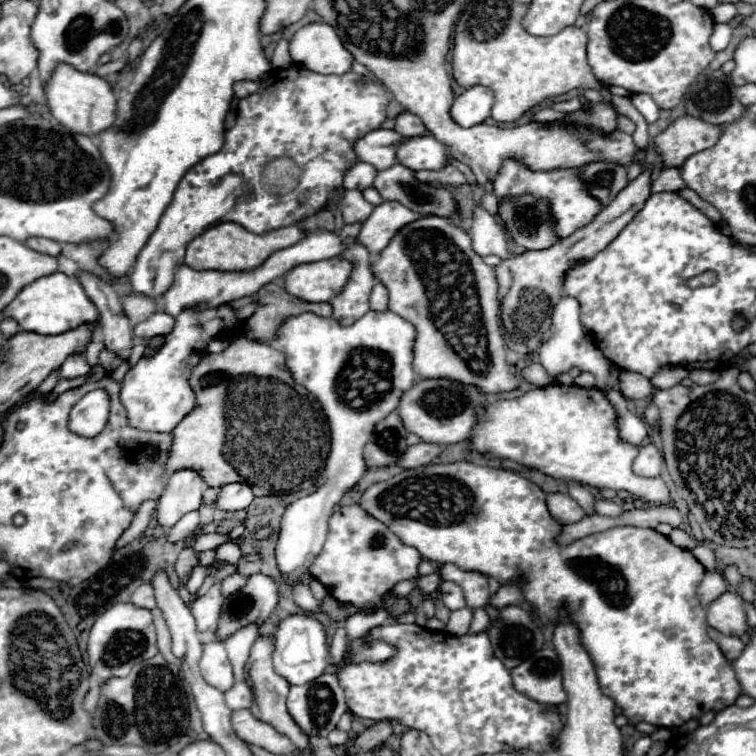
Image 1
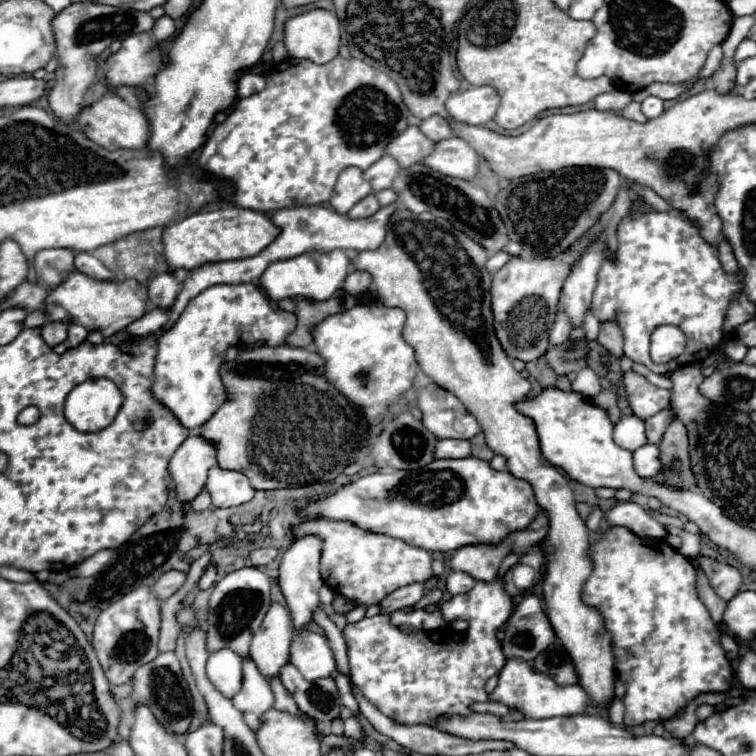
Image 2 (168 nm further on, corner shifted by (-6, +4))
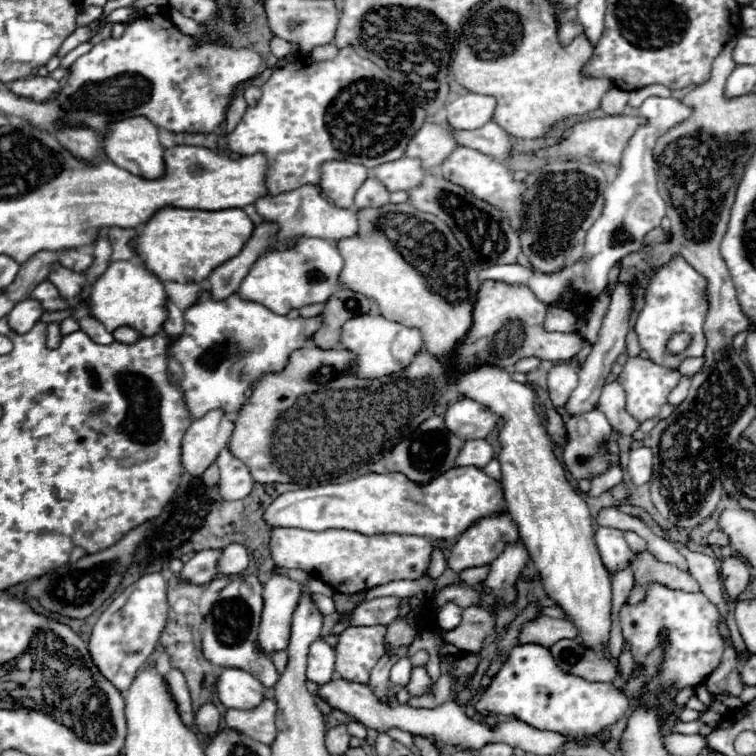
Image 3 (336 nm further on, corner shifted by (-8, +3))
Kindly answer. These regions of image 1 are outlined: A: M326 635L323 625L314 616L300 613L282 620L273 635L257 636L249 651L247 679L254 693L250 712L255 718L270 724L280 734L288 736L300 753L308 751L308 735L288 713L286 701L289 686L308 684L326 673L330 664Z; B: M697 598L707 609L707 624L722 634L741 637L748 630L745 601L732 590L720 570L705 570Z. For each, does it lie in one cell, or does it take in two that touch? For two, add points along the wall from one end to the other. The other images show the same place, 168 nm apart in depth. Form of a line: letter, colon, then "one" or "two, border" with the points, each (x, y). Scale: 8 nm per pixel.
A: two, border (273, 635), (273, 669), (291, 684)
B: two, border (730, 589), (724, 591), (706, 608)

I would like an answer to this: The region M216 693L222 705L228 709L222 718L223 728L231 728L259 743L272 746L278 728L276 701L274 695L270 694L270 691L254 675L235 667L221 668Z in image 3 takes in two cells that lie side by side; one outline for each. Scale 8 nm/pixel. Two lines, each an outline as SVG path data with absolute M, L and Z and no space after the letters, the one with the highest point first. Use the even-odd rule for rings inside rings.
M235 667L220 669L216 693L224 707L238 710L258 707L270 695L254 675Z
M270 694L258 705L245 710L228 709L222 718L222 727L231 728L259 743L272 746L277 737L277 706Z

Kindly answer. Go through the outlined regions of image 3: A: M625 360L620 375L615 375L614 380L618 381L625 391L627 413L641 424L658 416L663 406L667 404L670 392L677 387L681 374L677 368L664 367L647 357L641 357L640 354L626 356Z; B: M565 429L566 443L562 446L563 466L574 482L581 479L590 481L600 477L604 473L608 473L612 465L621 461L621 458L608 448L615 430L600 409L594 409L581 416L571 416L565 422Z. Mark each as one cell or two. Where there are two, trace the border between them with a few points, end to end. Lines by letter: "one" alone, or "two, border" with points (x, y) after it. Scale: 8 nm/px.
A: one
B: one

